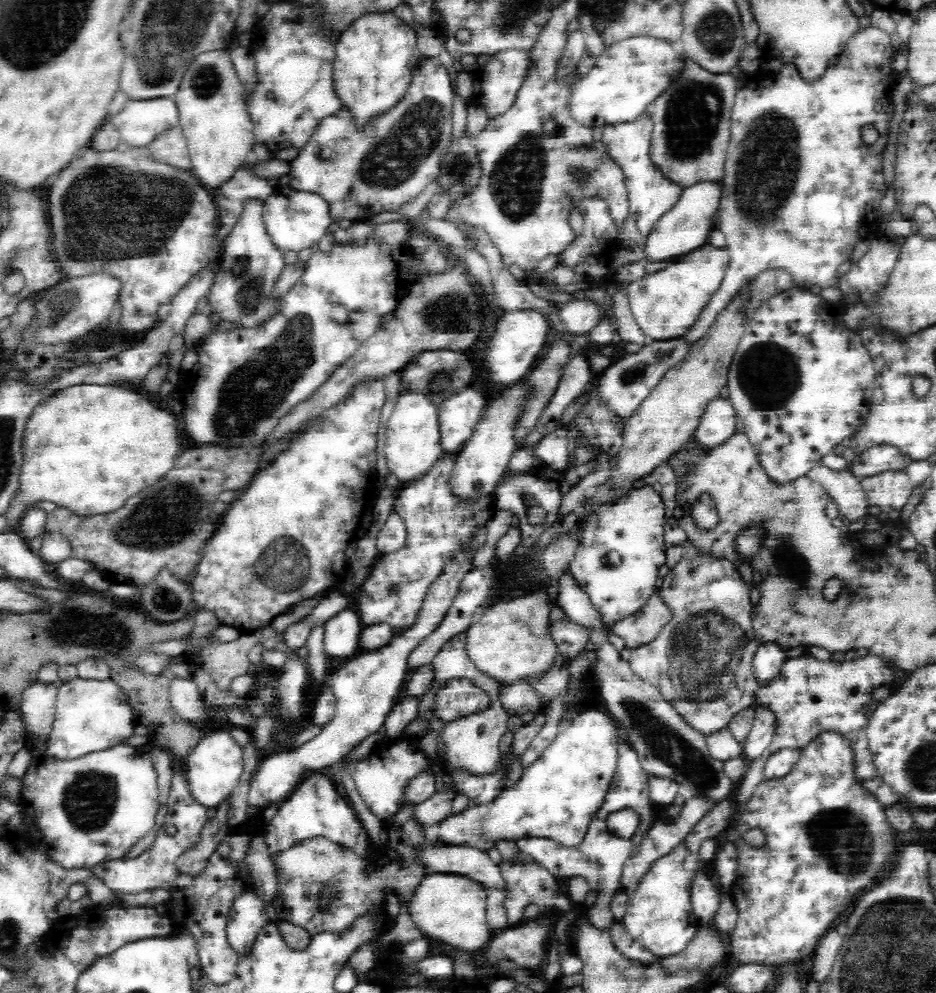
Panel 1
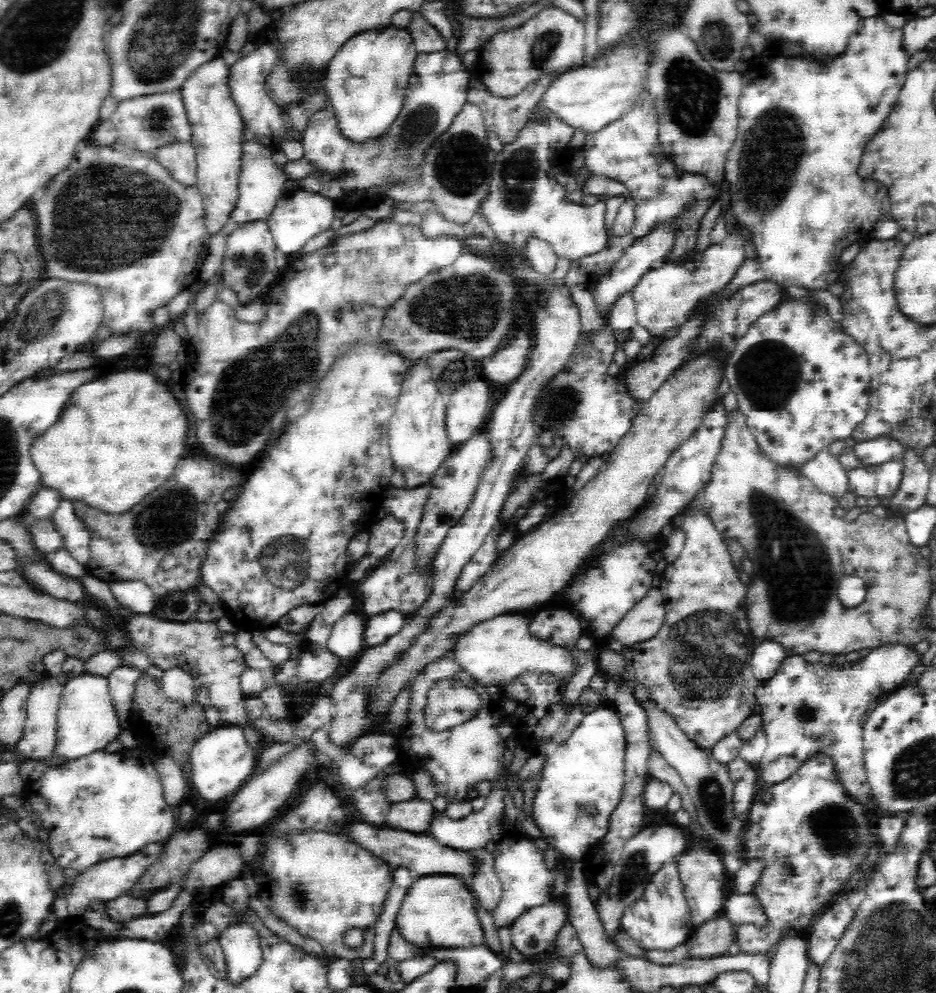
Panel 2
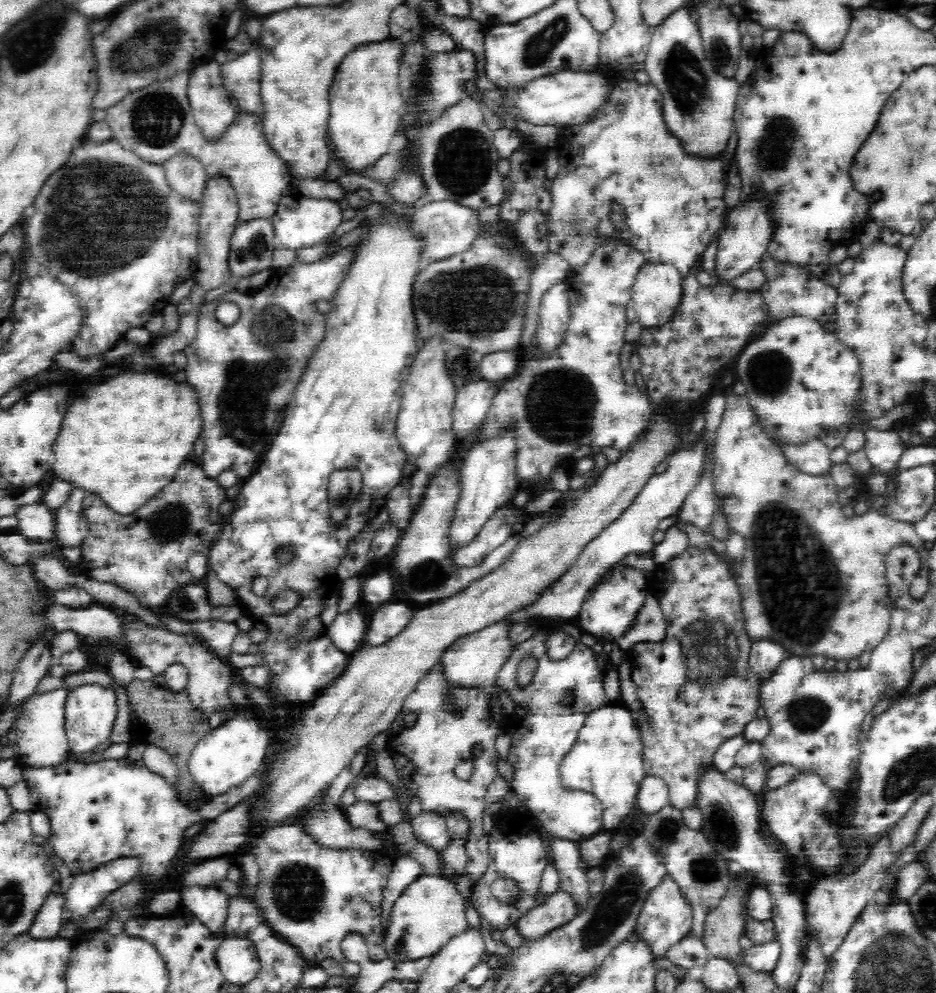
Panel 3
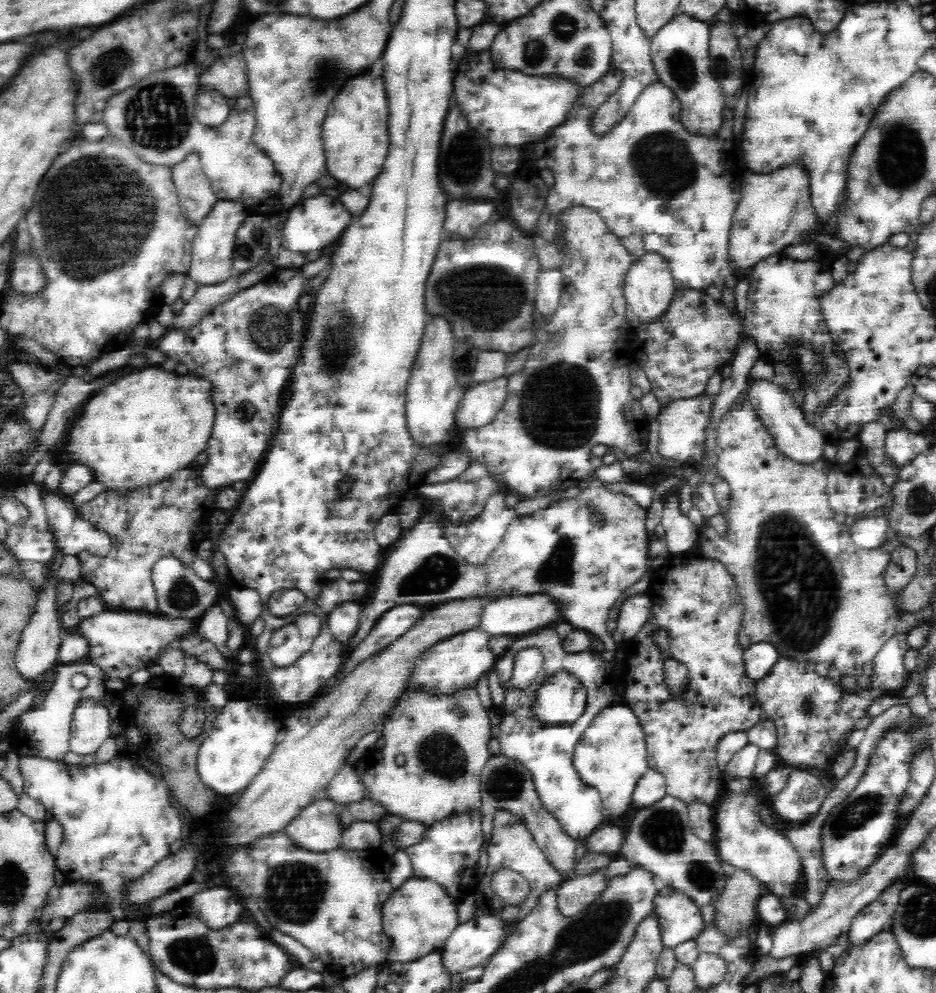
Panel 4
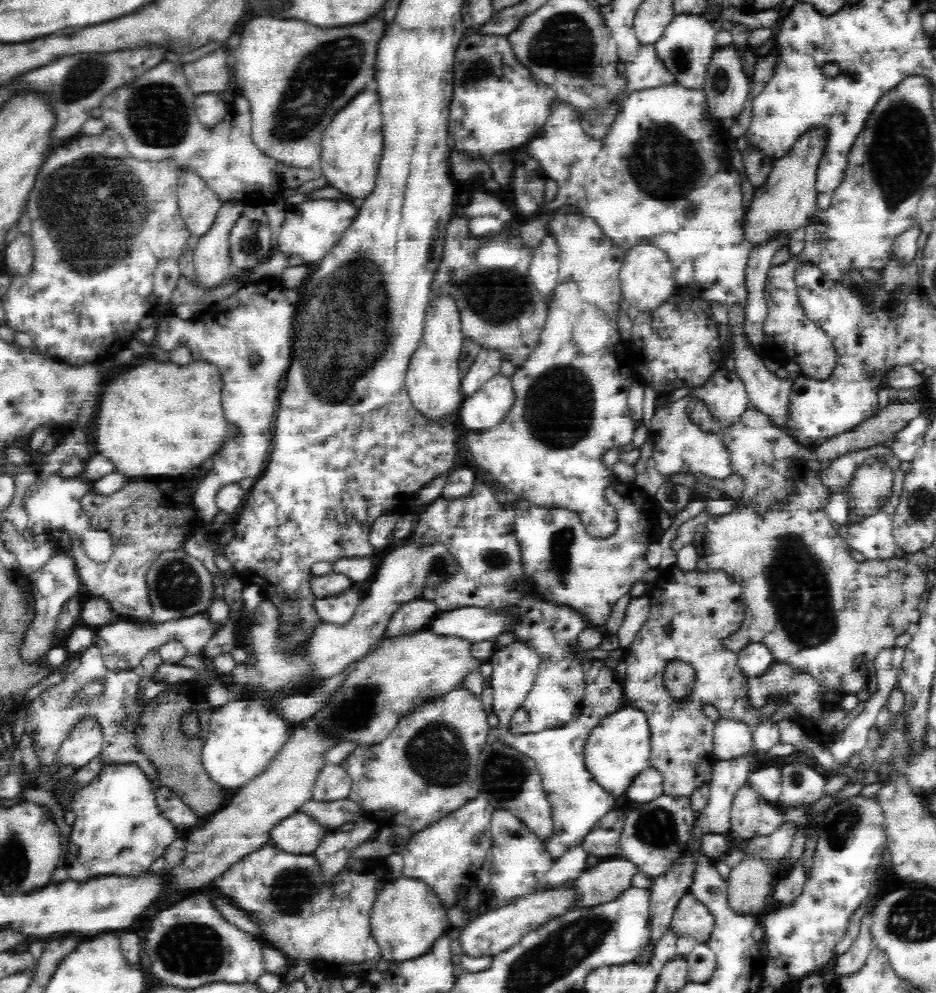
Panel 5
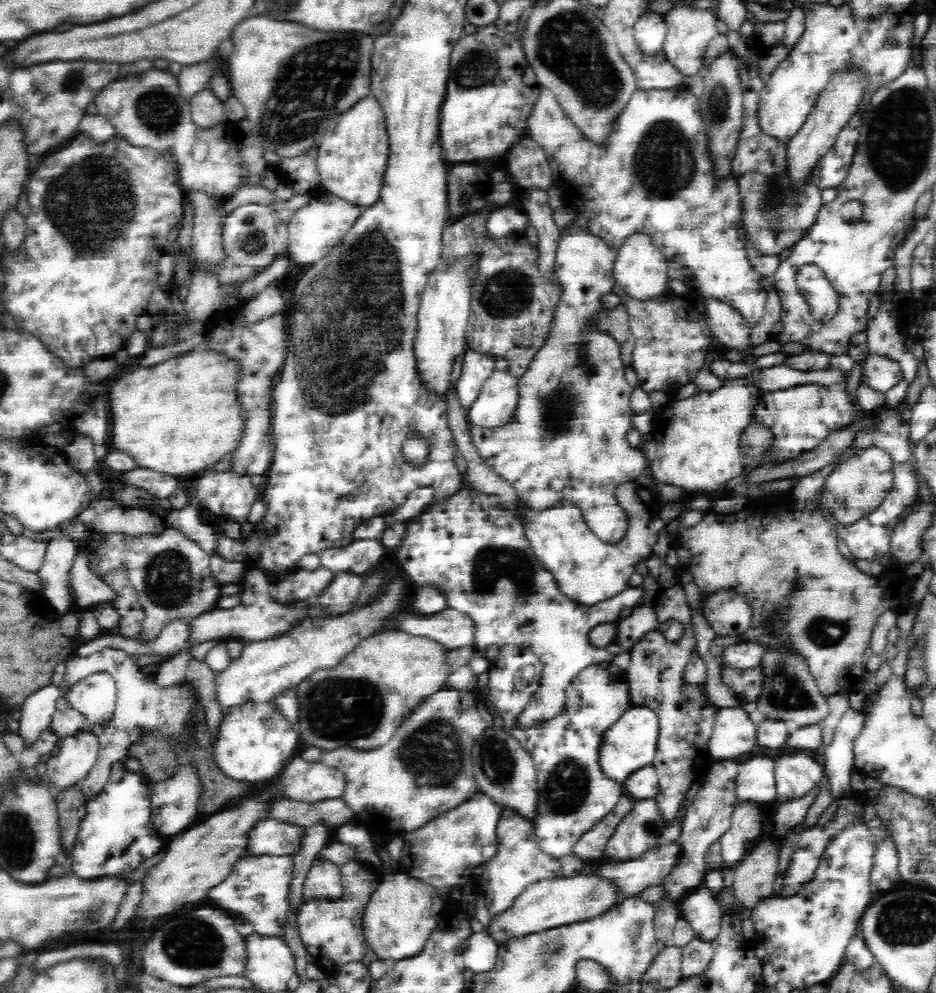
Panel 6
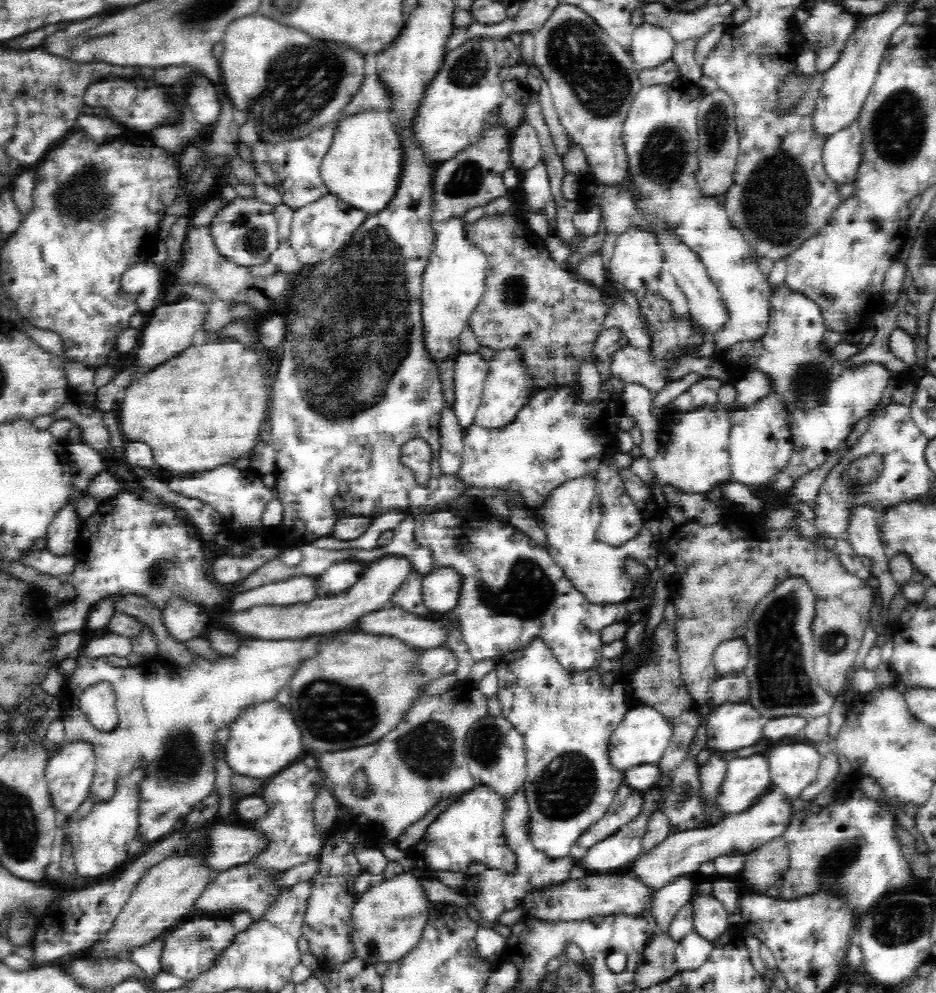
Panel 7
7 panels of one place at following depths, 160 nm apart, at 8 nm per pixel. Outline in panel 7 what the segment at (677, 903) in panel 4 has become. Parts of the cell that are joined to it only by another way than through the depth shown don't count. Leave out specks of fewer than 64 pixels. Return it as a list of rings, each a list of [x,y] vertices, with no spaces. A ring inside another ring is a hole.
[[[712,894],[694,895],[692,906],[693,926],[695,932],[709,941],[715,941],[730,927],[727,922],[728,915],[721,901]]]

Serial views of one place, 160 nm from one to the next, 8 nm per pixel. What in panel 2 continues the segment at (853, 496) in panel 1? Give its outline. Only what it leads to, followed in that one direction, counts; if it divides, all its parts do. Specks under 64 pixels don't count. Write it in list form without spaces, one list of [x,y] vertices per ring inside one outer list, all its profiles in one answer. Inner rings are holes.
[[[828,449],[820,450],[800,467],[802,474],[805,474],[820,491],[838,498],[848,494],[845,468],[840,464],[838,457],[830,454]]]

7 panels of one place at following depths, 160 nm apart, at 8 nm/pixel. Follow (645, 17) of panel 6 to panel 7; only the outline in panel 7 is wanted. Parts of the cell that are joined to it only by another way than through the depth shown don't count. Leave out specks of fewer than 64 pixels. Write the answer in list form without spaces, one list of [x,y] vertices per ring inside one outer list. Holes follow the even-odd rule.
[[[642,23],[631,34],[630,53],[638,70],[662,66],[672,59],[675,42],[664,27]]]

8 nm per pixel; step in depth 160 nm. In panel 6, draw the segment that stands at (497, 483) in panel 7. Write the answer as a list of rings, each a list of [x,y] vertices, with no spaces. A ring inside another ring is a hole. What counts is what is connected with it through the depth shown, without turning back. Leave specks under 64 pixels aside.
[[[574,222],[561,229],[554,263],[554,276],[562,285],[561,302],[546,344],[534,356],[528,372],[517,379],[518,406],[506,426],[469,427],[472,445],[479,457],[494,474],[517,490],[518,498],[525,508],[540,512],[560,499],[572,499],[582,509],[588,527],[606,544],[618,544],[628,532],[628,515],[616,500],[616,488],[620,484],[647,478],[651,482],[650,489],[662,505],[680,503],[690,497],[682,487],[658,481],[652,473],[652,463],[646,458],[646,454],[637,448],[630,448],[626,434],[632,429],[630,394],[633,388],[624,378],[626,363],[621,359],[621,346],[613,336],[587,328],[592,314],[602,309],[600,295],[610,292],[616,284],[613,277],[616,255],[616,249]],[[578,345],[586,345],[586,363],[592,367],[590,374],[585,374],[585,363],[577,358]],[[554,478],[560,478],[564,482],[561,492],[552,490],[550,482]]]

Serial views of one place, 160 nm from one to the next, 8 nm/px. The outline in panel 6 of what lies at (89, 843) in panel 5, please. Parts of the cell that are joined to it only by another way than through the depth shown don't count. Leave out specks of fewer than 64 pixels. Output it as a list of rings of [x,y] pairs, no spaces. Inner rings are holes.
[[[124,758],[111,765],[104,791],[96,799],[84,802],[86,815],[81,820],[71,856],[72,870],[82,880],[130,873],[167,844],[166,839],[160,840],[162,837],[153,830],[149,819],[150,783],[145,783],[138,773],[127,770],[126,761]]]

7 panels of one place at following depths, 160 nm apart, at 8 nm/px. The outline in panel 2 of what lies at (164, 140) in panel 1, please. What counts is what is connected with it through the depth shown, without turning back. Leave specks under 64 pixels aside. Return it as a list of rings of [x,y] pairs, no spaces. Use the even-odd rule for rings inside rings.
[[[191,143],[166,144],[156,152],[158,163],[168,171],[174,183],[191,188],[197,182],[196,151]]]

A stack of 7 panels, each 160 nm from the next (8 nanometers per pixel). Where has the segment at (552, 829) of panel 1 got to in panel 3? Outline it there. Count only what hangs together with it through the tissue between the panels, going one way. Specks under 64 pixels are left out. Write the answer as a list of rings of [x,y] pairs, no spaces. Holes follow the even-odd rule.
[[[609,704],[593,711],[585,721],[584,727],[578,732],[578,738],[570,752],[560,762],[560,779],[571,790],[592,792],[604,807],[602,831],[615,831],[636,804],[637,793],[641,780],[647,775],[643,767],[643,744],[639,726],[634,713],[626,706],[619,707]]]

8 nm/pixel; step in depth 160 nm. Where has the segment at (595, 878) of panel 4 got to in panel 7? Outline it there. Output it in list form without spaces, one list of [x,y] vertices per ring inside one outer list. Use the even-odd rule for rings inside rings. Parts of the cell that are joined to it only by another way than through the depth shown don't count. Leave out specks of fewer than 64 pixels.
[[[772,786],[742,812],[724,815],[706,827],[670,833],[652,852],[640,854],[630,873],[658,890],[677,876],[696,875],[699,864],[716,860],[718,856],[741,856],[745,860],[750,852],[782,837],[793,812],[791,799],[780,788]]]

